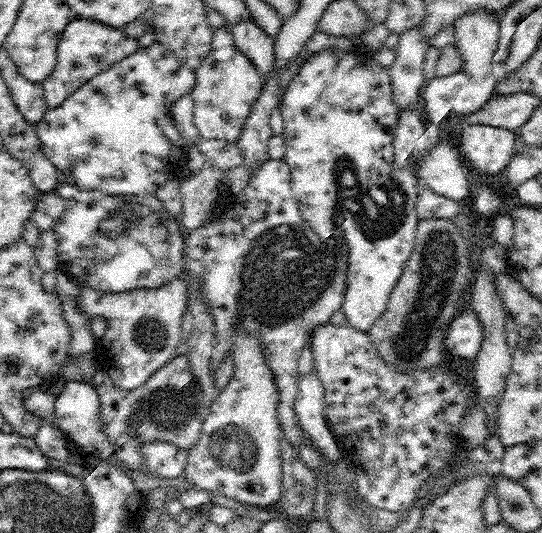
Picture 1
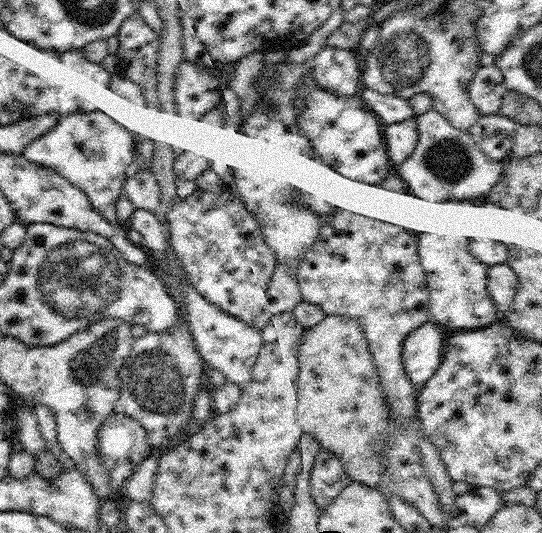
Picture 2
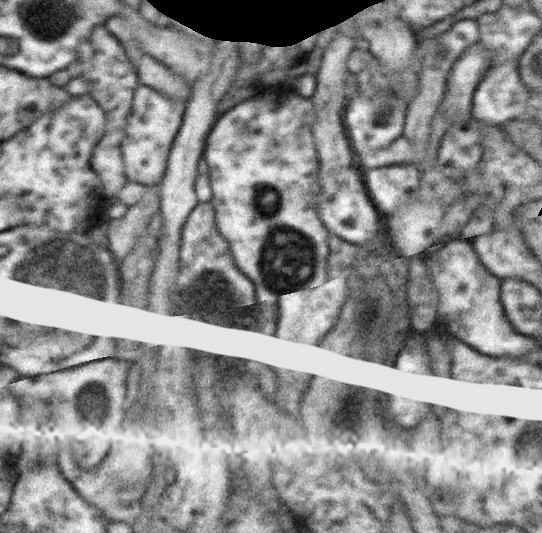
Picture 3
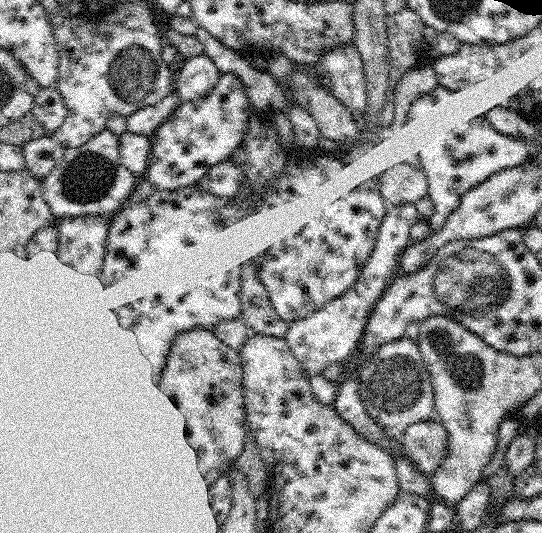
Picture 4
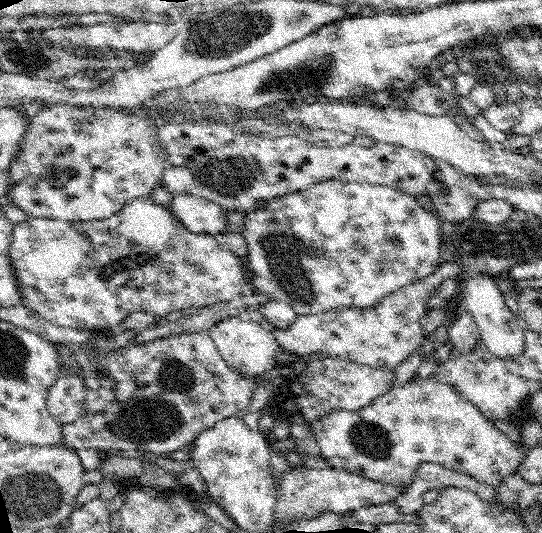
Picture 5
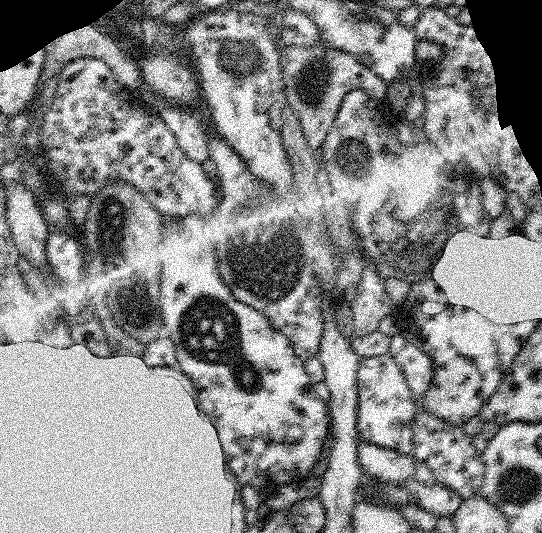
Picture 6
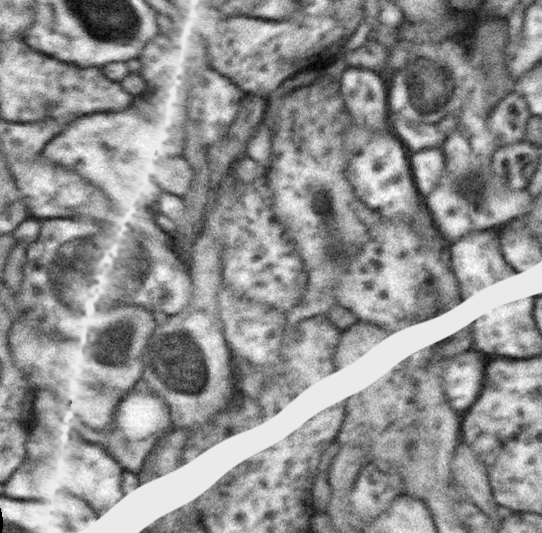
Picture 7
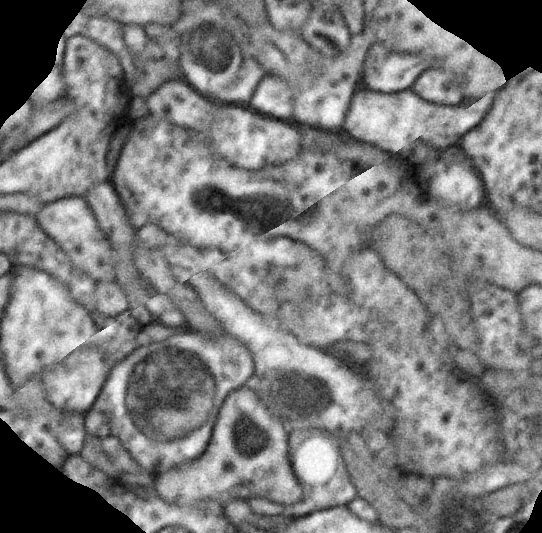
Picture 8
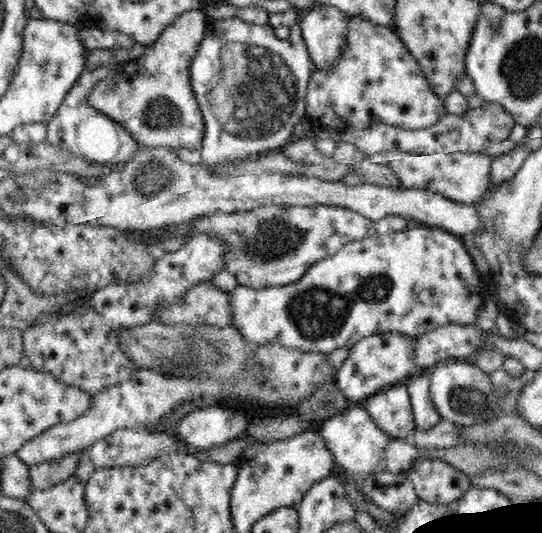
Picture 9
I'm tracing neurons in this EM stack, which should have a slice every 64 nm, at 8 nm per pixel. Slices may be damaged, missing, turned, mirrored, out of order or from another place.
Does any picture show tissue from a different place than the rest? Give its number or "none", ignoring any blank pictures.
5

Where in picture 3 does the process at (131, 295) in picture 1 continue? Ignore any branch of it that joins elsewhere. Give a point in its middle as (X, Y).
(79, 409)

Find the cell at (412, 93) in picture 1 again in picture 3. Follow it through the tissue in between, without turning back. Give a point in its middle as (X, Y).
(330, 75)

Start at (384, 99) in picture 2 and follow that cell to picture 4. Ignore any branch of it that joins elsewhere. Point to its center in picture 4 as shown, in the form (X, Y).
(147, 120)

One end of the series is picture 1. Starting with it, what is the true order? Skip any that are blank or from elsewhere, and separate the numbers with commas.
1, 6, 3, 9, 8, 7, 2, 4

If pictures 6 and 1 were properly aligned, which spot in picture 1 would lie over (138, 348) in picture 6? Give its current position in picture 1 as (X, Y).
(451, 217)

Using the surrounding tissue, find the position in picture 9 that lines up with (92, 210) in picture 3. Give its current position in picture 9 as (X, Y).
(328, 121)

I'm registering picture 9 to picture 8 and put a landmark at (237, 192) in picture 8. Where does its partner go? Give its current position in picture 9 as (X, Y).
(357, 312)

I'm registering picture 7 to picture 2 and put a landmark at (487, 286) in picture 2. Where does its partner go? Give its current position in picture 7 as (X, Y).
(531, 315)

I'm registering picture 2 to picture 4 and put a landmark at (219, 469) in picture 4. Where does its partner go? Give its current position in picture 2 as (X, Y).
(322, 444)

